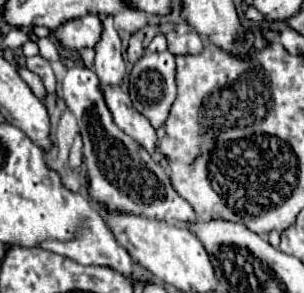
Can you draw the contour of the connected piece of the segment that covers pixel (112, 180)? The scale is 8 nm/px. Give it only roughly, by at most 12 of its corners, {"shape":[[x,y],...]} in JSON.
{"shape":[[98,75],[62,97],[84,139],[88,195],[160,221],[198,217],[168,173],[116,127]]}

